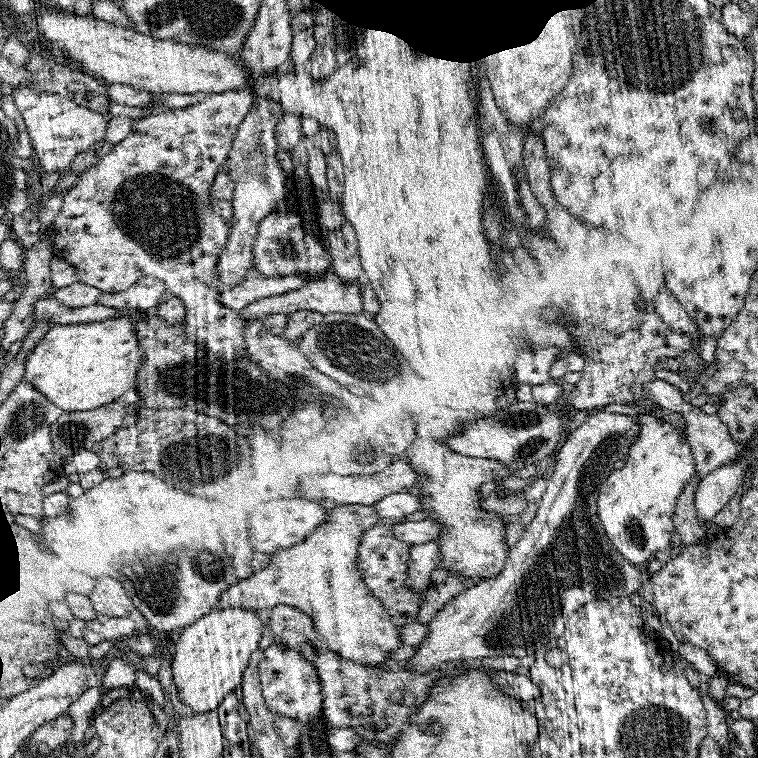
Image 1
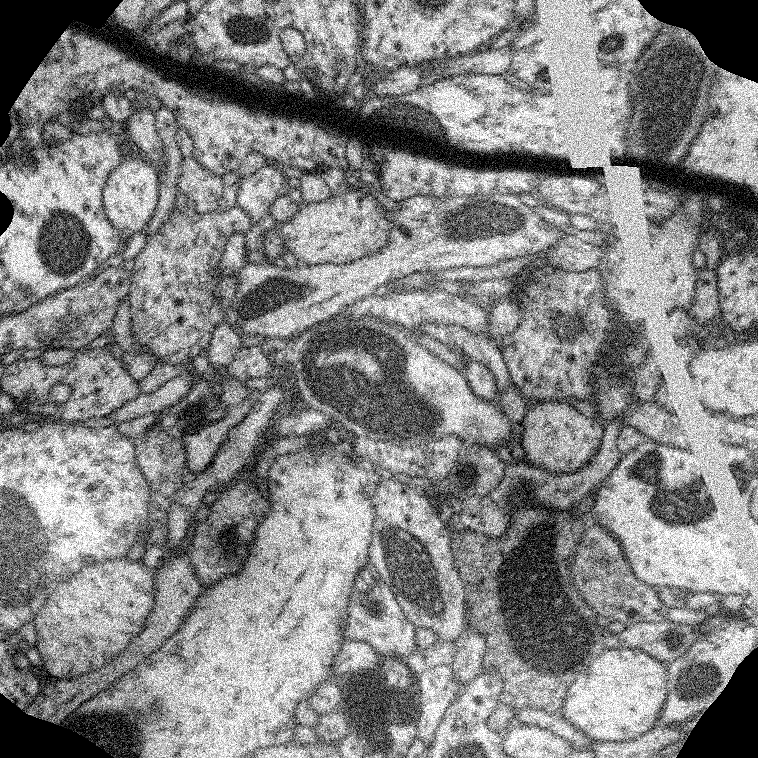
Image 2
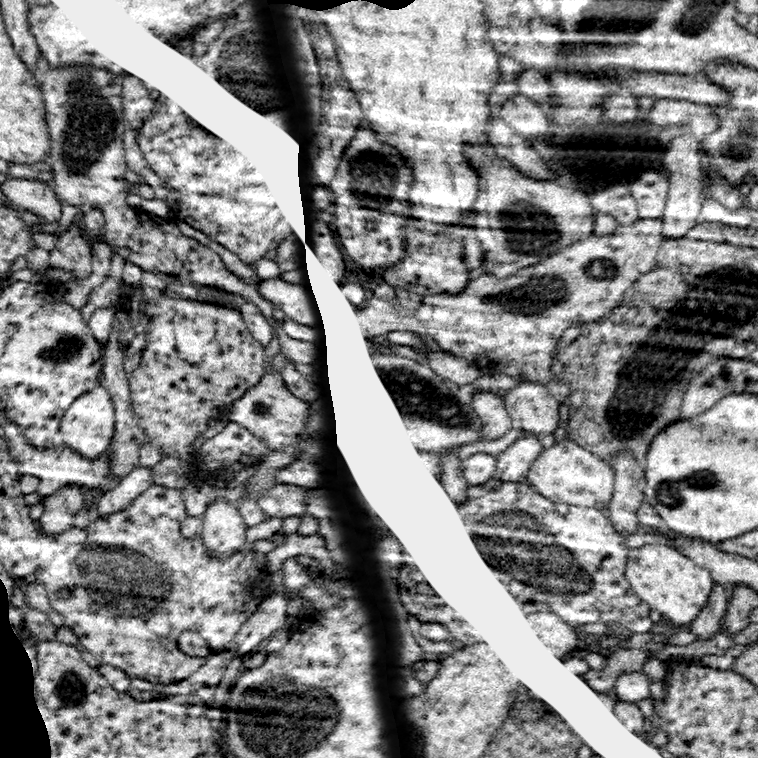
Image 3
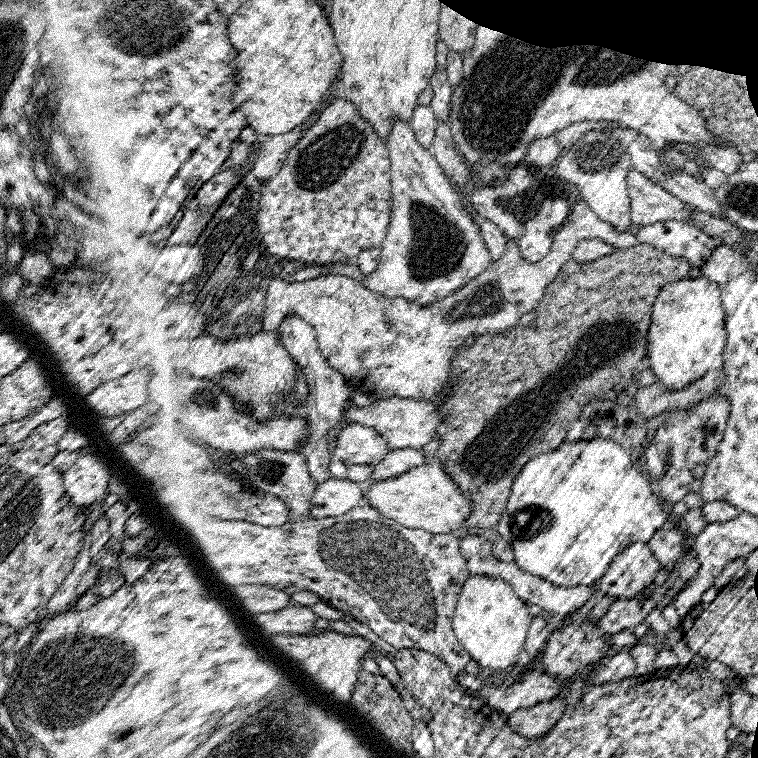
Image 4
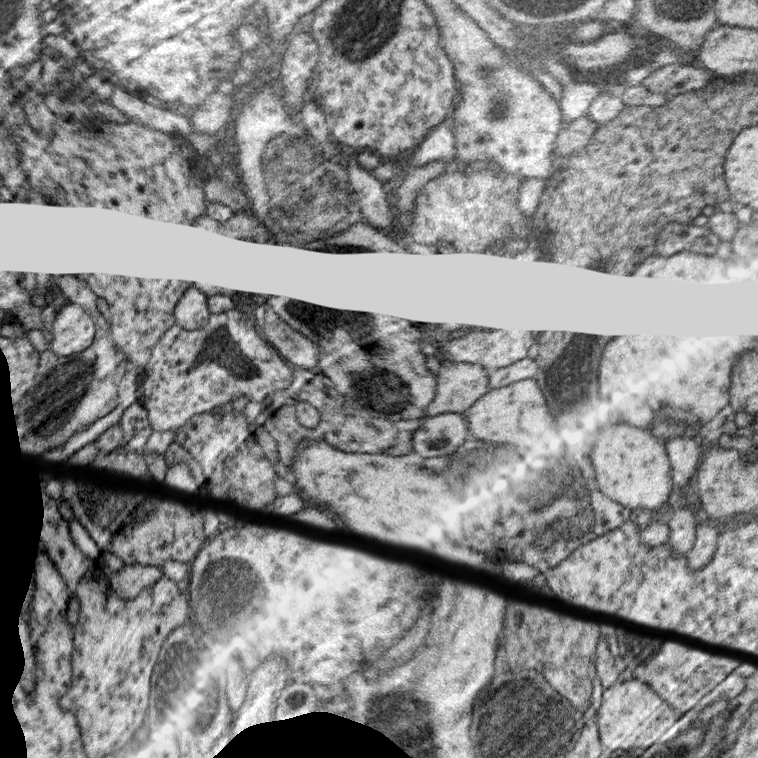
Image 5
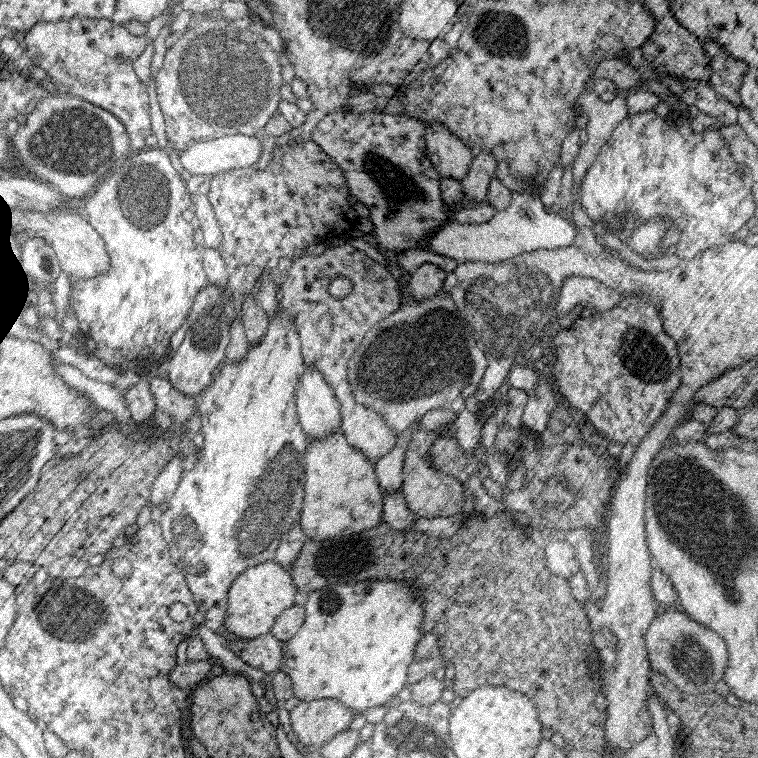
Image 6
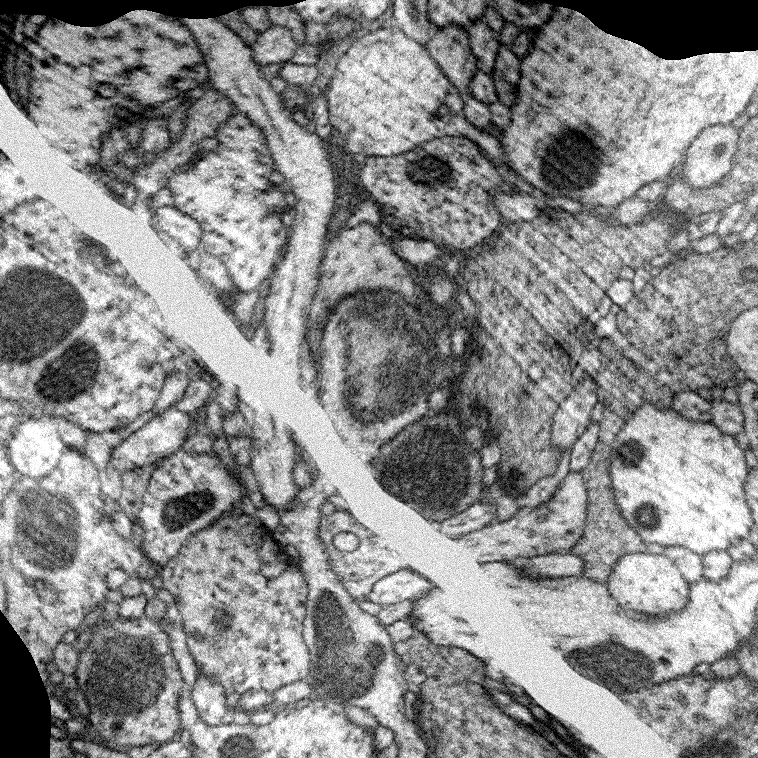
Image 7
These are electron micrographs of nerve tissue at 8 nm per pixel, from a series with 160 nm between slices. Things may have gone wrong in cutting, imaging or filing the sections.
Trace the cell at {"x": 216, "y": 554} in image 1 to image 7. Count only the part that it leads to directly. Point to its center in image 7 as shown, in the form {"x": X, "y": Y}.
{"x": 669, "y": 479}

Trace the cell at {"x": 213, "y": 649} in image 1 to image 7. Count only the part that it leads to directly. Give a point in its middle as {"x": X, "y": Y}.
{"x": 649, "y": 583}

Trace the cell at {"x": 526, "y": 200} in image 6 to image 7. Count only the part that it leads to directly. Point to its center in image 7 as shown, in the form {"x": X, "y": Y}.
{"x": 299, "y": 153}

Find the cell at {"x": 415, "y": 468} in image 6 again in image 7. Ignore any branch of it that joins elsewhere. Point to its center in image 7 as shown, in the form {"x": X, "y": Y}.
{"x": 573, "y": 416}

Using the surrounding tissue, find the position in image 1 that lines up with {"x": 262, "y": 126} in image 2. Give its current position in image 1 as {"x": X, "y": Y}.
{"x": 740, "y": 559}

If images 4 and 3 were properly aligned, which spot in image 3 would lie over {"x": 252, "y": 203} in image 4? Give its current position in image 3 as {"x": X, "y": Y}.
{"x": 328, "y": 220}

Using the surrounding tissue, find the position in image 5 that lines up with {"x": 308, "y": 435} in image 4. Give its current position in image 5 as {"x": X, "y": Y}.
{"x": 419, "y": 365}

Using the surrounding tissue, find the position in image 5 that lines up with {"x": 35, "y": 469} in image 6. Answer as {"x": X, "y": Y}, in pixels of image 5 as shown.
{"x": 516, "y": 682}

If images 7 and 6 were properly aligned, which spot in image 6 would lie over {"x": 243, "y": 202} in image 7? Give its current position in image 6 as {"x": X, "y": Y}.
{"x": 625, "y": 175}

